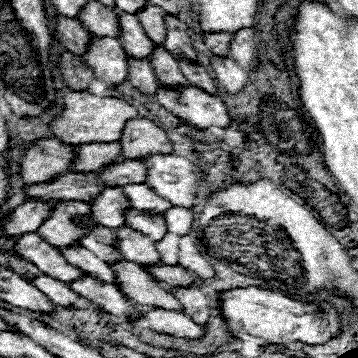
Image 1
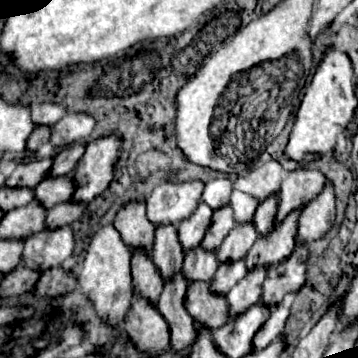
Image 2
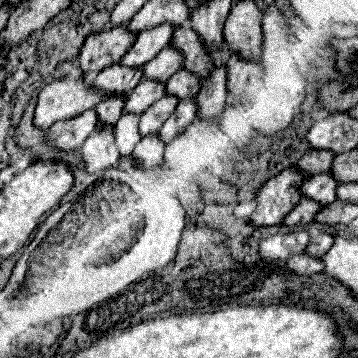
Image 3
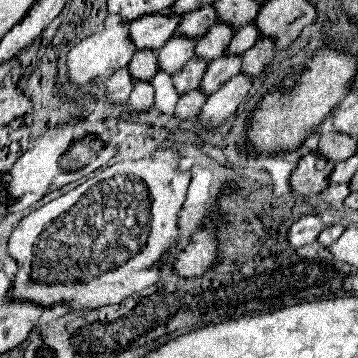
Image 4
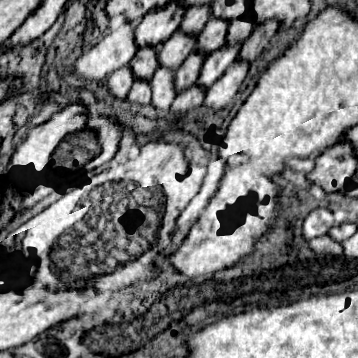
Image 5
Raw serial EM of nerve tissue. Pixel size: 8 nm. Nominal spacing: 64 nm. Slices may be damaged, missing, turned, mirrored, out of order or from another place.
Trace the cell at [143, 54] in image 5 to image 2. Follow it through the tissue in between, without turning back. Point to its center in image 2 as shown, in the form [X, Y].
[263, 214]

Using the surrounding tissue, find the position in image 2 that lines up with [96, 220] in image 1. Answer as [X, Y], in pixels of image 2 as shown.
[212, 265]

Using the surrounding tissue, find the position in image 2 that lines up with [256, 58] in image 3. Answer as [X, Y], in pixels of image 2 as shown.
[132, 321]

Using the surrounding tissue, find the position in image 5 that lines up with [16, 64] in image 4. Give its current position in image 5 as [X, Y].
[3, 76]

